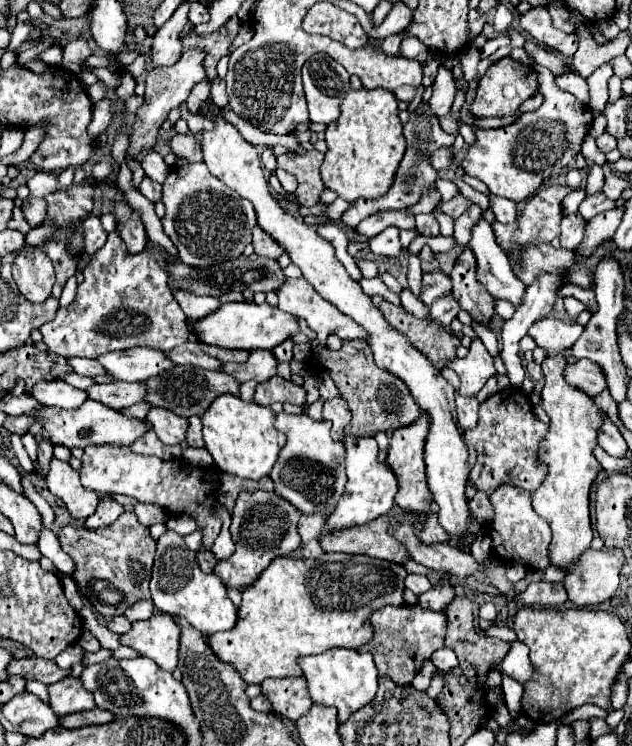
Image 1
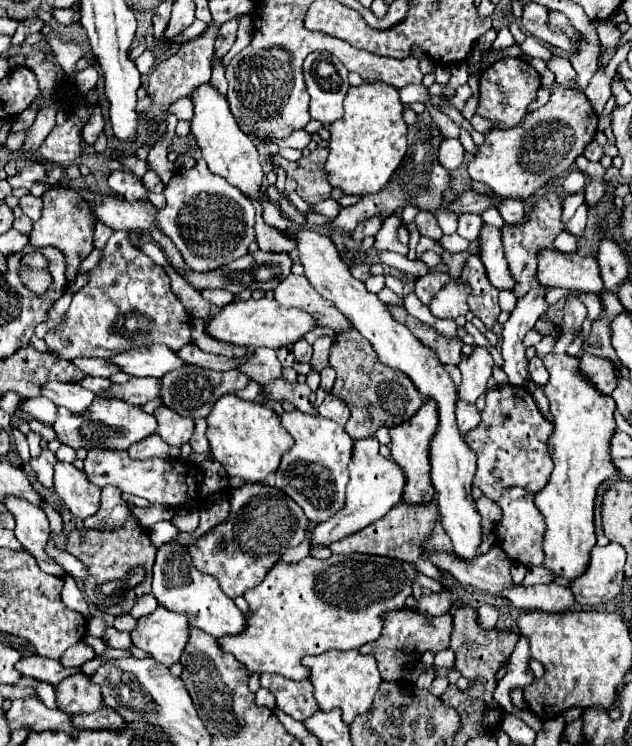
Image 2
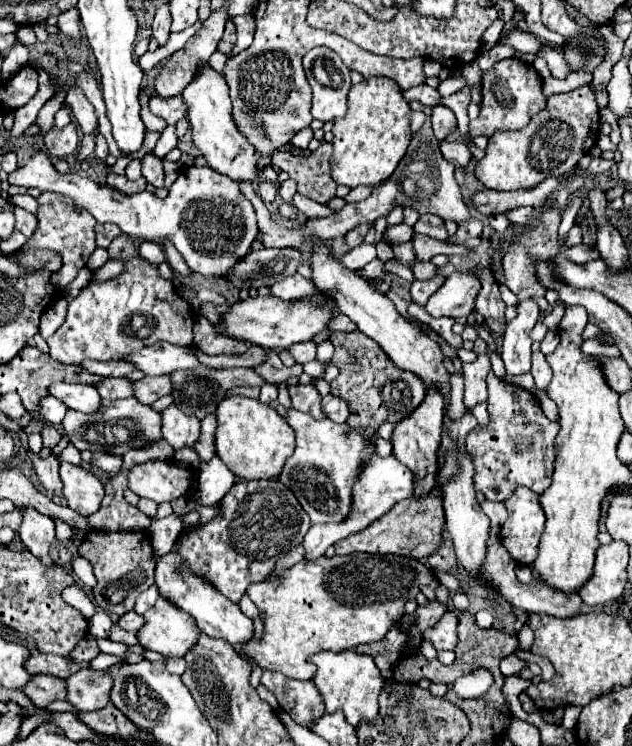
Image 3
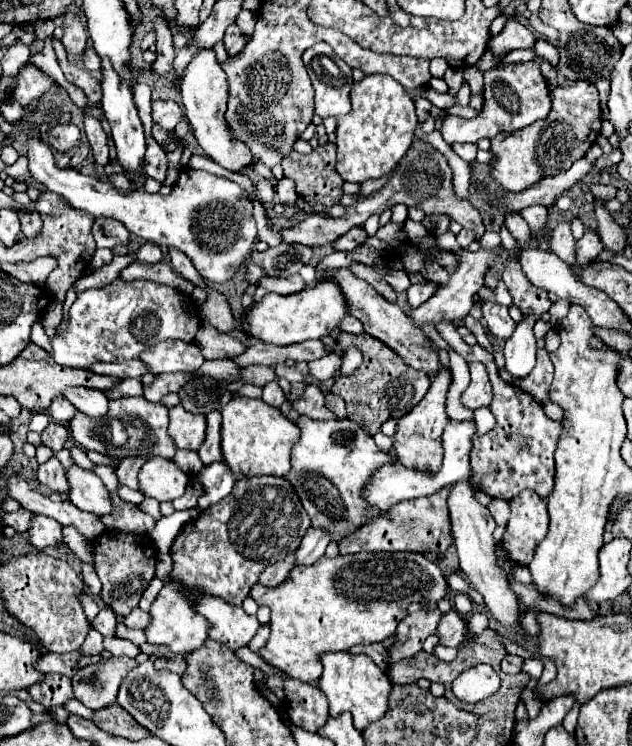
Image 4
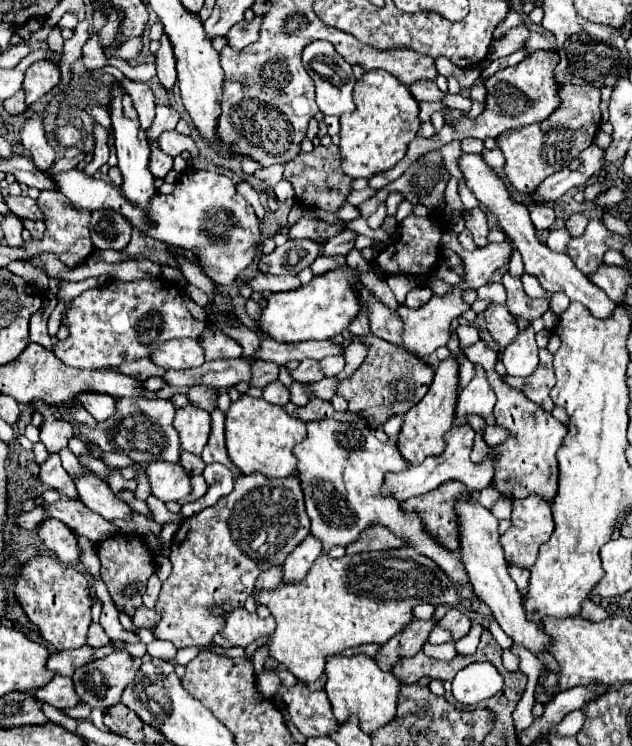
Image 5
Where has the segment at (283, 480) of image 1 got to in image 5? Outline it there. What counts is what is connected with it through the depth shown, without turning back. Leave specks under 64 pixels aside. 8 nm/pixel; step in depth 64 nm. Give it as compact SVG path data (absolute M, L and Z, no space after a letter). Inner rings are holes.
M308 422L306 438L298 446L294 446L294 456L298 460L296 472L298 480L302 482L306 512L312 520L310 532L324 544L324 552L328 552L332 546L348 546L350 542L358 540L364 528L382 524L388 526L396 536L404 538L408 546L432 558L454 584L458 584L460 588L468 586L468 576L460 556L442 548L424 530L418 514L406 514L402 510L402 502L394 500L392 496L380 496L384 474L400 472L410 466L398 452L396 440L388 438L386 442L380 442L374 432L368 430L362 422Z

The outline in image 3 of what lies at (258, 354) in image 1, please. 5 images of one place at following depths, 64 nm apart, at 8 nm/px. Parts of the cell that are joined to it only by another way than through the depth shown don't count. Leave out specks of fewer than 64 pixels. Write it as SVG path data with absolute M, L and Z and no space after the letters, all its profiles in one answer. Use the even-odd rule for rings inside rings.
M268 350L266 352L266 360L258 366L254 366L254 372L266 382L266 384L280 384L286 382L290 376L300 376L302 374L302 366L294 364L292 368L284 366L282 360L278 358L276 352Z

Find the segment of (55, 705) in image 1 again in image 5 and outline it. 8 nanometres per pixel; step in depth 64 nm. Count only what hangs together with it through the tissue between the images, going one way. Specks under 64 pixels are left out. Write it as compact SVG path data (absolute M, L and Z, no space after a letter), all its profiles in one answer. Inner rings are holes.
M116 652L78 668L72 676L76 694L92 708L106 710L120 702L122 690L134 680L142 660L130 658L128 652Z

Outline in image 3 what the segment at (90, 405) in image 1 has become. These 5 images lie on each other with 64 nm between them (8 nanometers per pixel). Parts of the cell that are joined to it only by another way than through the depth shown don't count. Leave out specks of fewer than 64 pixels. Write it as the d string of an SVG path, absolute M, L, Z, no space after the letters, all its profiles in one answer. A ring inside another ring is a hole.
M124 398L124 400L102 400L102 406L96 410L96 414L82 414L68 410L62 420L62 432L68 436L68 440L78 450L90 450L90 452L110 452L110 454L126 454L130 448L142 448L152 444L154 440L162 438L162 416L154 412L150 406L140 404L136 398ZM116 428L120 434L116 434Z

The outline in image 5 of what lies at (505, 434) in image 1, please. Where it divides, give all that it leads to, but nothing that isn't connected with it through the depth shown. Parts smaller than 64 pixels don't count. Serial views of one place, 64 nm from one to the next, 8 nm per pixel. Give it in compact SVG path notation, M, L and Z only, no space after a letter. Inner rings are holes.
M476 342L474 346L466 346L460 350L468 360L480 364L490 380L490 386L496 394L496 406L494 406L494 416L496 424L504 428L510 438L502 442L502 446L492 446L488 456L494 462L494 478L492 486L506 498L526 498L528 494L538 494L546 502L550 502L556 496L558 490L558 462L556 462L556 452L562 446L566 426L558 422L550 412L546 412L542 406L536 402L528 400L520 390L508 386L498 372L494 370L498 354L486 346L486 342Z

